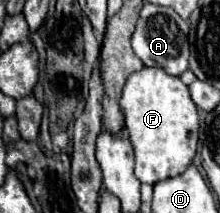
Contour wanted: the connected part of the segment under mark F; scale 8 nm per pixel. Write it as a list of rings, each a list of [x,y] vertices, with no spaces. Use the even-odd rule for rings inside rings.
[[[143,67],[127,79],[119,105],[133,145],[135,175],[141,183],[155,185],[181,175],[191,165],[199,141],[199,113],[179,77],[171,77],[159,67]]]

